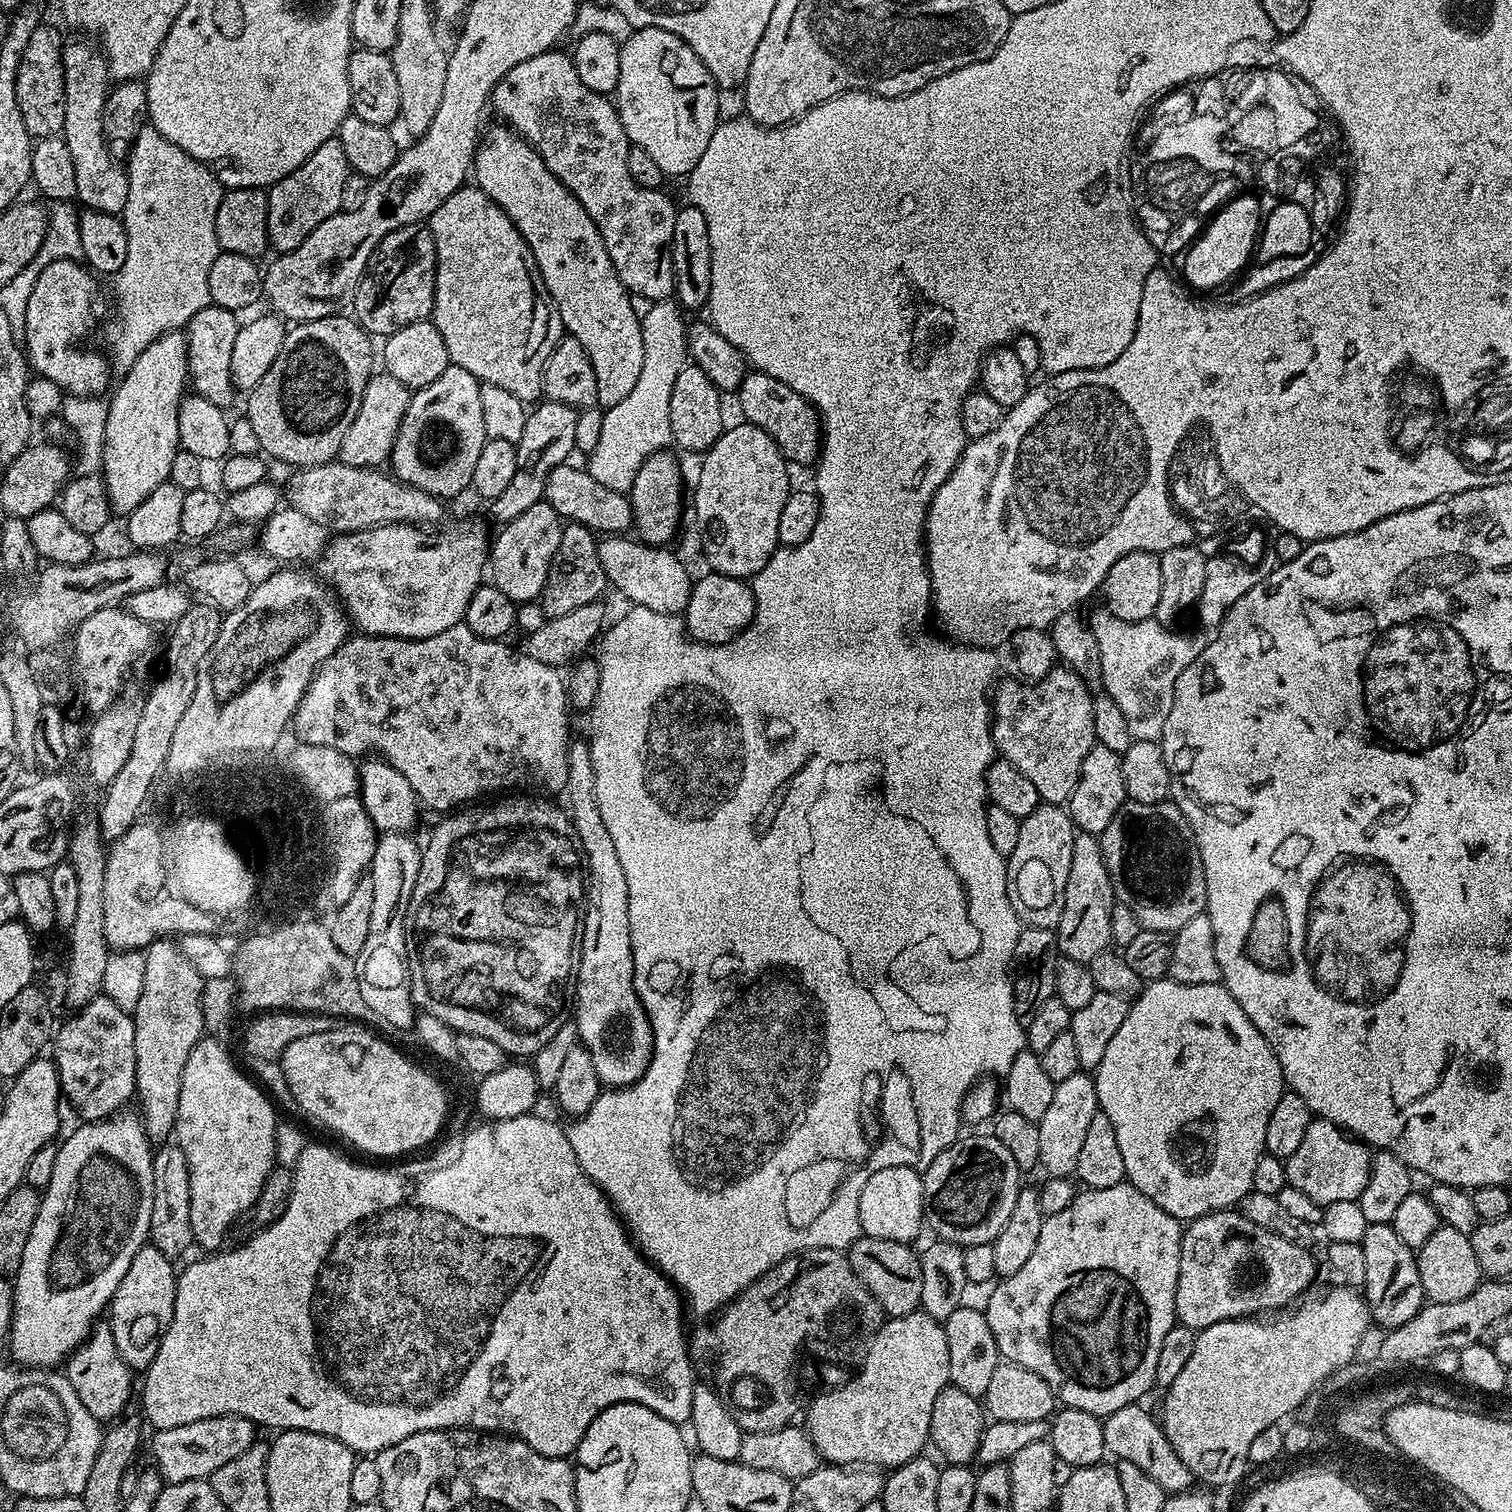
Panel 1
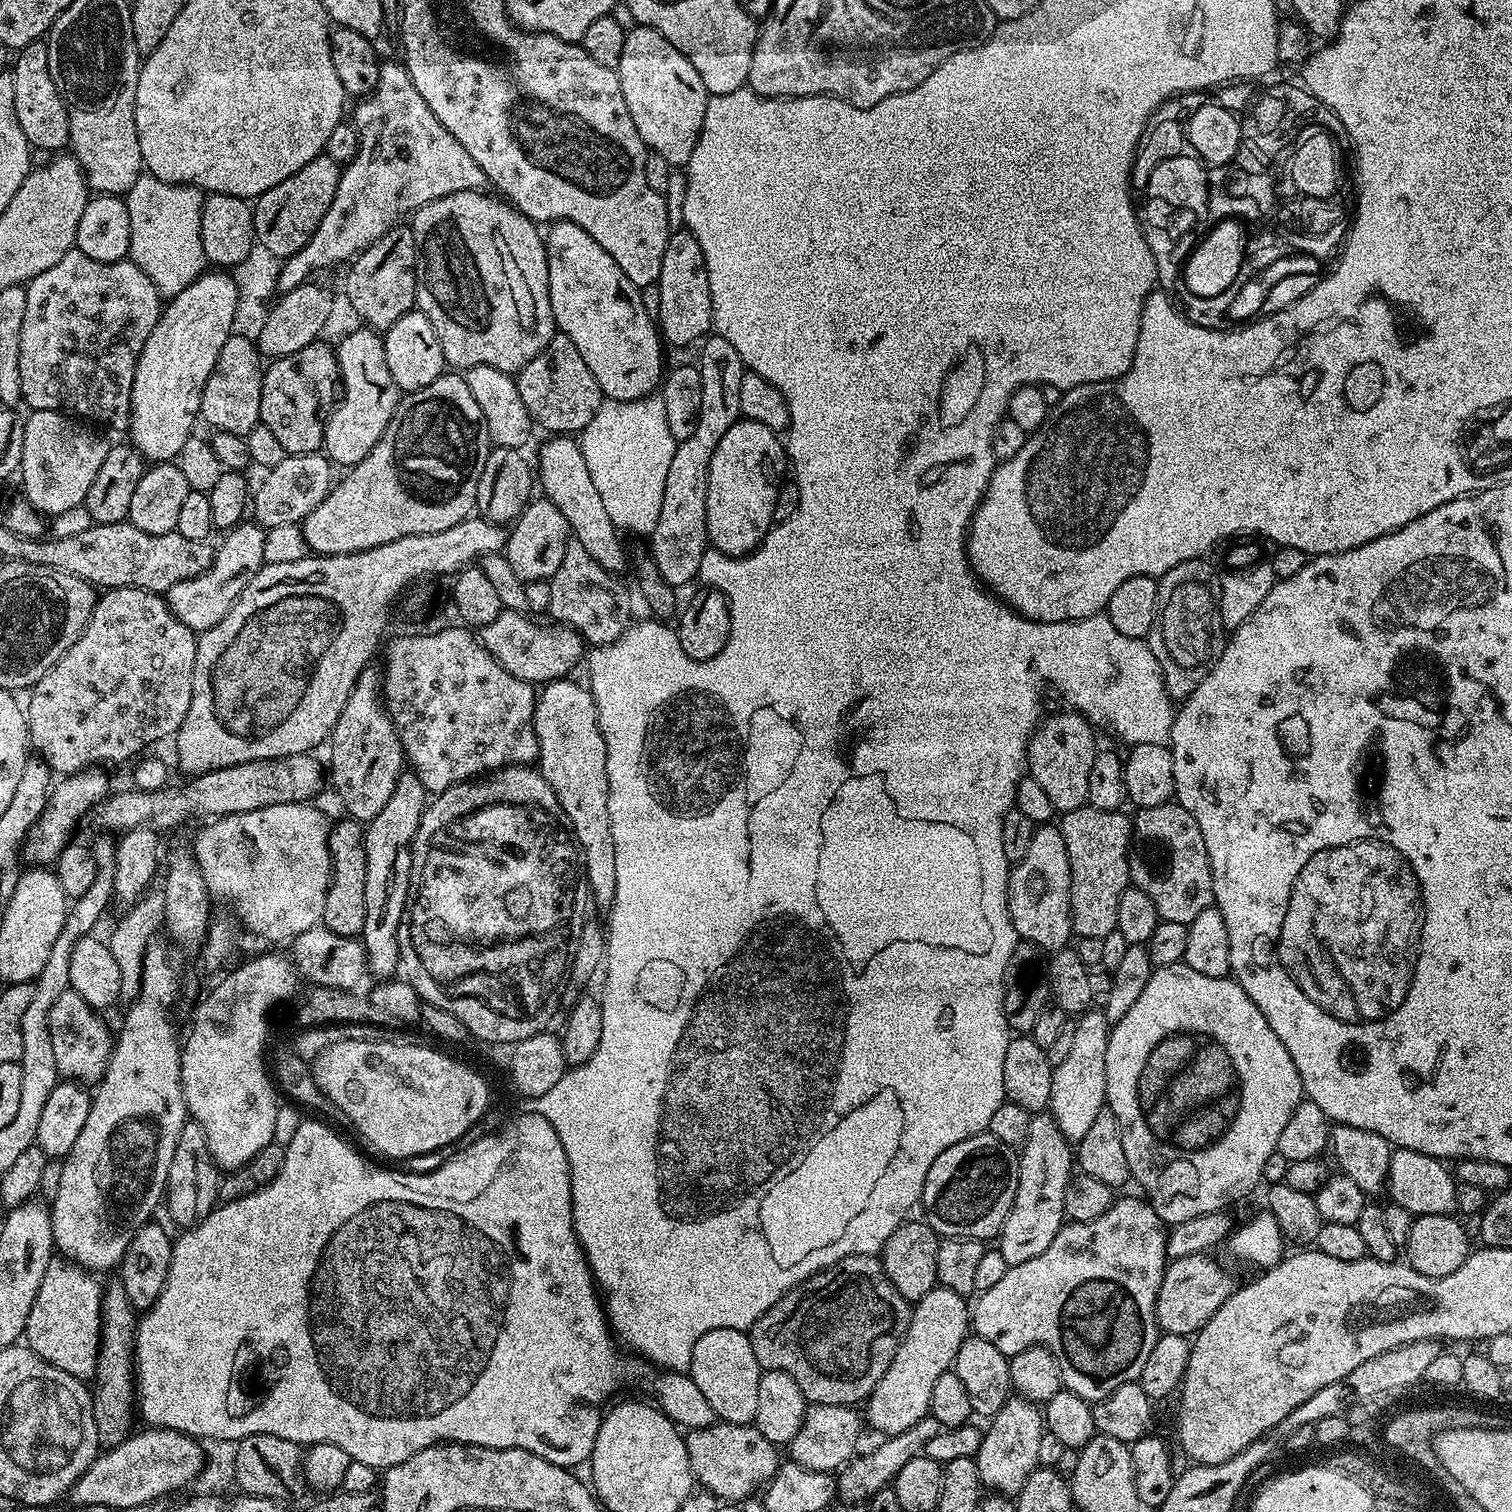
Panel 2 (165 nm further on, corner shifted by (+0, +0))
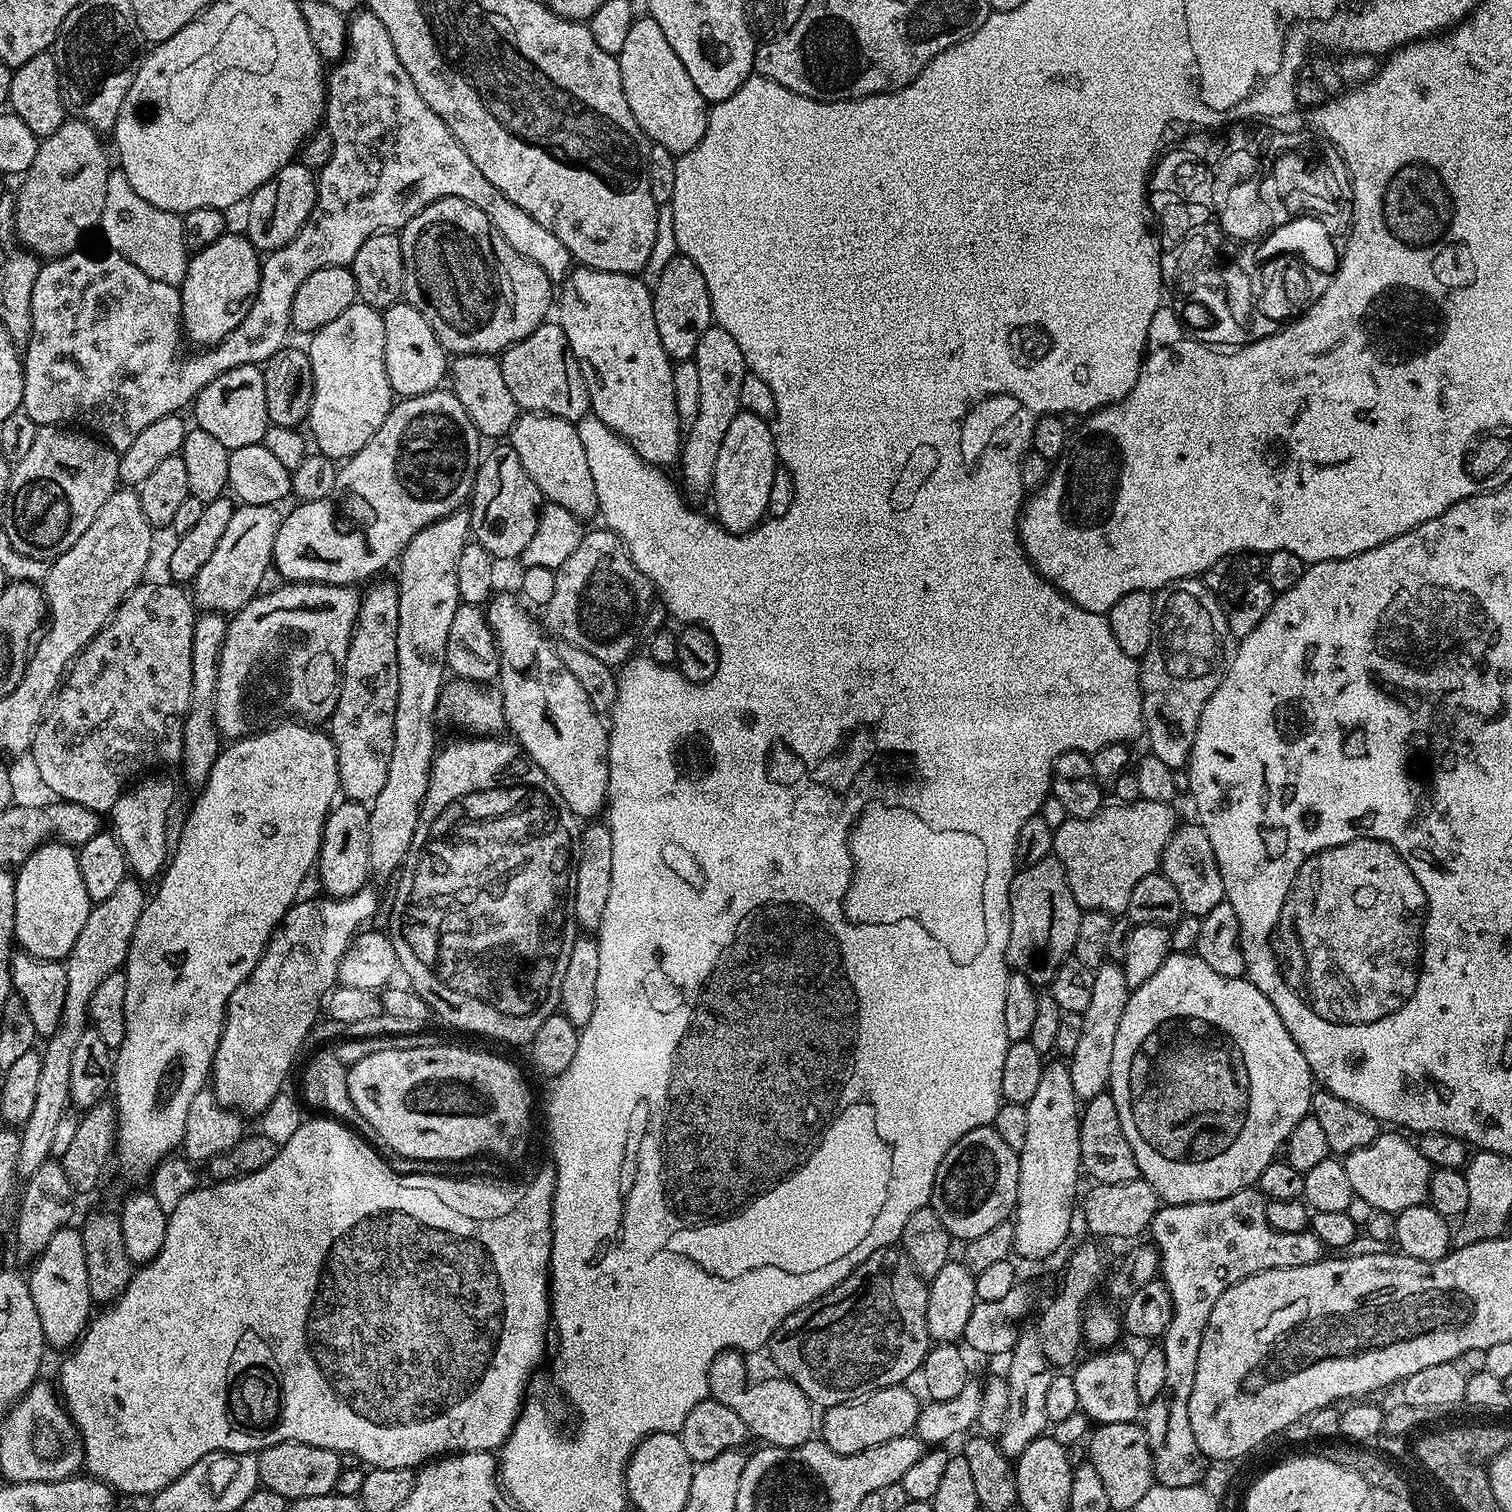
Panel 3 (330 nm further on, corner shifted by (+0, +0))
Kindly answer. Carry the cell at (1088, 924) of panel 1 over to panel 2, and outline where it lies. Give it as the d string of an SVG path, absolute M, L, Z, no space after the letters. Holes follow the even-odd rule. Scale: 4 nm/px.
M1085 806L1059 817L1058 827L1070 858L1072 931L1077 937L1103 941L1116 932L1118 898L1130 886L1128 848L1132 845L1132 820L1126 813Z

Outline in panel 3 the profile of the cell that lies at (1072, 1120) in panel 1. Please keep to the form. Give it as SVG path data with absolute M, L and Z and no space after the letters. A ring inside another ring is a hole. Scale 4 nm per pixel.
M1105 962L1095 969L1095 974L1090 1006L1086 1006L1083 1012L1082 1039L1078 1041L1078 1047L1067 1061L1070 1080L1074 1082L1074 1094L1084 1102L1108 1087L1110 1058L1114 1058L1114 1034L1118 1034L1118 1022L1122 1022L1122 1010L1126 1010L1130 995L1126 974L1119 963Z

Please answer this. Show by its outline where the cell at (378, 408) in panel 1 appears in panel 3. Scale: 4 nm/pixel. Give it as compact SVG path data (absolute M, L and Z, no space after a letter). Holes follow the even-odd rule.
M357 302L311 333L306 351L312 363L312 405L306 421L318 452L335 462L353 456L386 422L394 403L386 374L386 326L381 309Z

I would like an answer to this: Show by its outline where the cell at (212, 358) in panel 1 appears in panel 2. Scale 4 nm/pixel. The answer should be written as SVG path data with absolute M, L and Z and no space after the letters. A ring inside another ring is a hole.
M228 336L222 352L218 354L218 362L214 362L214 370L202 390L200 399L200 416L209 424L209 429L217 432L245 437L254 425L260 423L260 399L262 398L261 353L250 337Z

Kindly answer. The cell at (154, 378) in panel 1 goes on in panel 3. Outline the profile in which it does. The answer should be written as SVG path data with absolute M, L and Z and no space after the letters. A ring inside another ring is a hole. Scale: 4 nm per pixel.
M244 234L222 235L189 259L188 273L180 288L182 326L189 341L216 344L240 325L258 294L261 263L261 253Z

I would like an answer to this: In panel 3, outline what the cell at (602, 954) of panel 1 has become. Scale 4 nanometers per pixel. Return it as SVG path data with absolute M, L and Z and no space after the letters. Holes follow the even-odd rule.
M497 591L486 605L488 624L494 633L500 653L498 687L504 695L504 722L510 729L515 743L524 749L529 760L537 764L548 780L554 782L562 802L577 818L592 816L605 807L608 798L608 728L602 721L601 713L590 706L586 690L578 686L574 674L558 658L555 647L544 637L545 629L532 621L529 609L515 595Z

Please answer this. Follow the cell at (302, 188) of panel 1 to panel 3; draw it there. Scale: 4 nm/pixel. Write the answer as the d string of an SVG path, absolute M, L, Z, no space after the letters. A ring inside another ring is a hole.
M293 162L286 165L274 178L270 178L246 201L248 207L248 229L246 235L261 253L275 252L277 248L286 246L302 230L310 210L316 201L317 177L313 169L302 163Z

